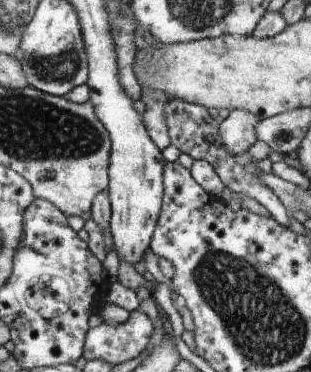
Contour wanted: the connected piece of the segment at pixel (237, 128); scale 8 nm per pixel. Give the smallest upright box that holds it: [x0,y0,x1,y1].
[219,109,259,155]

